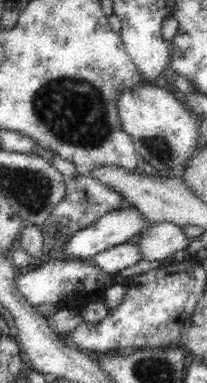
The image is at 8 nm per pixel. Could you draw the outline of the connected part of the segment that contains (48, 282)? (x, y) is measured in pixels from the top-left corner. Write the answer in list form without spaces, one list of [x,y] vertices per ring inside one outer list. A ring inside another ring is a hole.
[[[57,255],[51,257],[33,271],[21,275],[16,285],[25,301],[35,305],[55,305],[55,308],[78,309],[83,308],[89,300],[103,300],[103,295],[109,287],[116,285],[112,275],[106,273],[101,267],[83,259],[63,259]],[[104,282],[109,282],[106,286]]]

